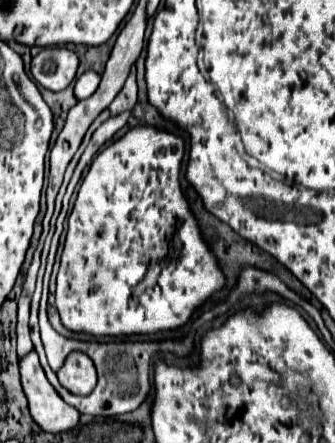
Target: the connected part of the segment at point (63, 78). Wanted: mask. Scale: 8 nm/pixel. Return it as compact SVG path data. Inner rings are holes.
M67 46L43 48L31 62L33 78L51 92L65 90L77 74L79 56Z

